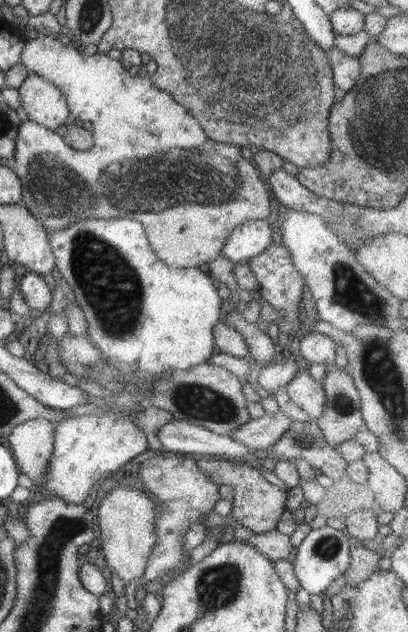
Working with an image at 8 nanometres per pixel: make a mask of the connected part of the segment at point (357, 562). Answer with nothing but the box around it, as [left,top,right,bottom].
[344,543,378,587]

